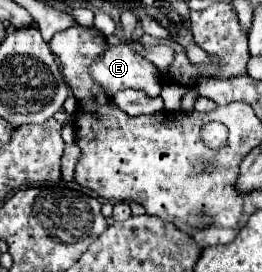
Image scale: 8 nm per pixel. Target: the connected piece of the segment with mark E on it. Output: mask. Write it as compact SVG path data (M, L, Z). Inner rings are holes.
M126 41L112 47L106 45L104 53L92 61L90 75L108 97L122 89L142 89L148 97L158 97L162 90L162 81L152 63L132 51Z

